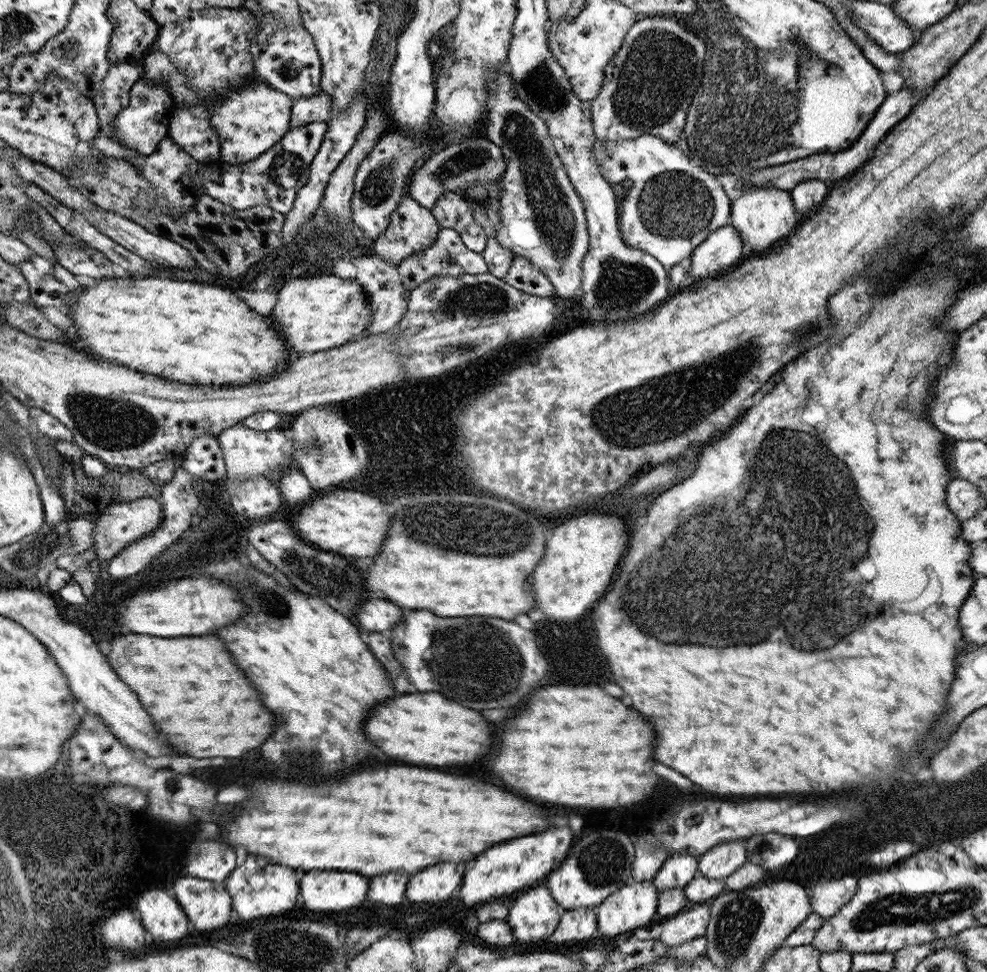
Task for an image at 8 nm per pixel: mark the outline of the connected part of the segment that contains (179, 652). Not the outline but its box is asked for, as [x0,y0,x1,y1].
[105,634,274,758]

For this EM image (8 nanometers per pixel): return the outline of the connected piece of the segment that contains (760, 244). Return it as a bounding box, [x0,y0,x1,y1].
[730,184,800,255]

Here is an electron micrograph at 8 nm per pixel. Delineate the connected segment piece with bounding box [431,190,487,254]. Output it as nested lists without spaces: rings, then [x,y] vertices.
[[[449,190],[440,196],[431,208],[440,229],[451,229],[461,236],[470,251],[482,253],[487,244],[483,226],[474,220],[473,212],[460,192]]]

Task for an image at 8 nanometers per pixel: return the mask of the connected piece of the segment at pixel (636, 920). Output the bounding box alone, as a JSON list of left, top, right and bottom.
[596,880,659,938]

